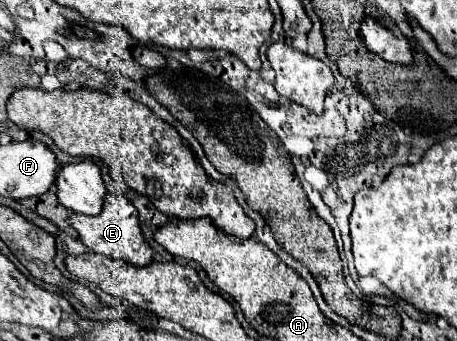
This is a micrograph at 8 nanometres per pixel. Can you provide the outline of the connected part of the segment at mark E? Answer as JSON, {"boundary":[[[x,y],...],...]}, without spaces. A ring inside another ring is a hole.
{"boundary":[[[107,194],[103,202],[103,210],[97,216],[87,214],[69,214],[69,224],[77,230],[81,242],[97,254],[111,256],[119,262],[129,262],[133,266],[147,266],[153,260],[153,250],[145,242],[141,228],[139,228],[139,216],[135,206],[121,194]]]}

